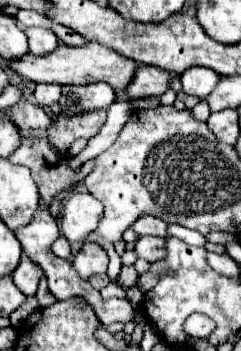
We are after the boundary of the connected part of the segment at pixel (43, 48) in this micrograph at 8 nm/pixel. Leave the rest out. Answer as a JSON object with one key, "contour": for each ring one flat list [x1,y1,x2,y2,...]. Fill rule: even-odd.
{"contour":[[28,27,26,31,28,37,28,45,30,45,30,53,34,55,46,55,52,53,54,47,58,47,58,39,52,31,42,29,42,27]]}

